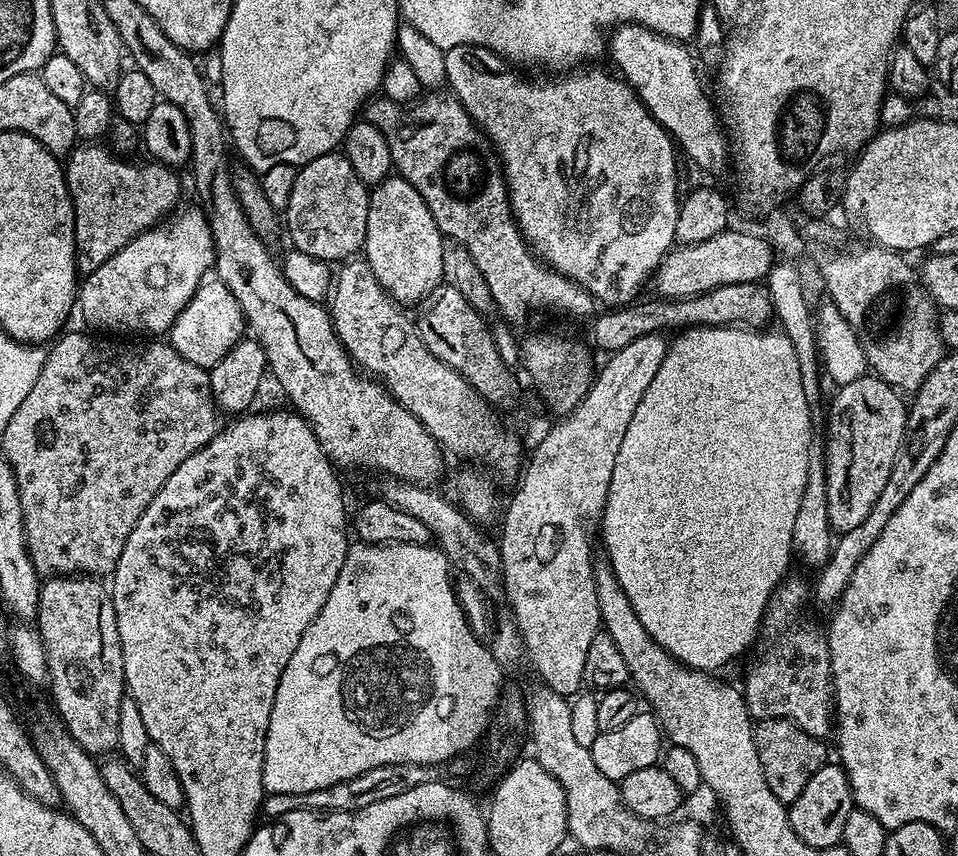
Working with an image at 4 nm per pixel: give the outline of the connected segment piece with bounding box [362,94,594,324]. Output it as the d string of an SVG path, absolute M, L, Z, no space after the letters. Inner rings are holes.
M424 94L421 95L415 103L396 104L394 101L385 98L376 98L364 105L362 116L365 121L371 121L385 135L386 143L390 148L390 158L392 159L392 167L406 182L410 182L410 186L414 186L414 190L418 190L418 194L422 194L422 202L426 202L426 206L430 210L430 214L434 218L434 222L438 226L440 233L444 235L453 245L465 248L470 254L470 258L474 258L474 266L478 266L478 270L482 270L482 278L486 278L486 286L490 286L490 294L492 295L493 305L509 320L512 324L520 324L527 318L531 312L536 312L539 308L549 308L552 312L565 312L568 316L585 316L585 318L593 315L594 298L588 293L577 280L572 280L568 276L563 276L560 272L555 272L548 267L535 252L532 251L524 235L520 233L520 228L516 225L516 218L512 215L512 207L508 201L508 184L504 180L504 169L500 163L499 155L495 148L492 147L492 141L485 136L484 131L472 121L468 111L460 105L460 101L451 94L445 96L436 96L440 94Z

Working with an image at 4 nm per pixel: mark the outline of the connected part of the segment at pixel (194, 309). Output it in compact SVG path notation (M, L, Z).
M208 278L178 314L170 331L170 343L182 358L194 362L194 366L211 370L235 344L240 343L245 332L244 311L238 306L234 294L230 294L221 280Z

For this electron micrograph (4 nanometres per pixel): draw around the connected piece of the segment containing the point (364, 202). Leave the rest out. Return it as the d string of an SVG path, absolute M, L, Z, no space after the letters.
M333 150L303 165L296 173L286 207L291 247L329 262L355 257L366 238L369 195L369 185L360 180L351 162L339 151Z

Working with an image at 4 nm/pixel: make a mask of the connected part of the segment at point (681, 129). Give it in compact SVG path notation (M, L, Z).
M619 24L609 35L606 42L608 56L618 66L617 71L629 85L635 90L637 96L648 112L667 129L668 133L675 140L679 149L702 169L714 174L722 171L728 162L728 152L730 154L730 144L722 129L720 118L702 90L702 84L696 72L697 63L693 53L681 41L671 40L666 36L659 35L641 24Z

